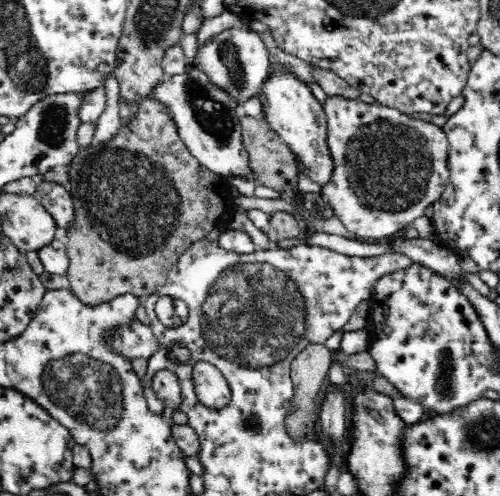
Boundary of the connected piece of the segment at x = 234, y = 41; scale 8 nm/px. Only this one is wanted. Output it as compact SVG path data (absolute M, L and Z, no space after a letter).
M243 26L225 29L203 43L198 48L193 63L207 74L208 79L217 88L232 96L239 106L249 98L255 97L255 92L261 88L261 82L270 74L269 55L265 43L259 33Z

